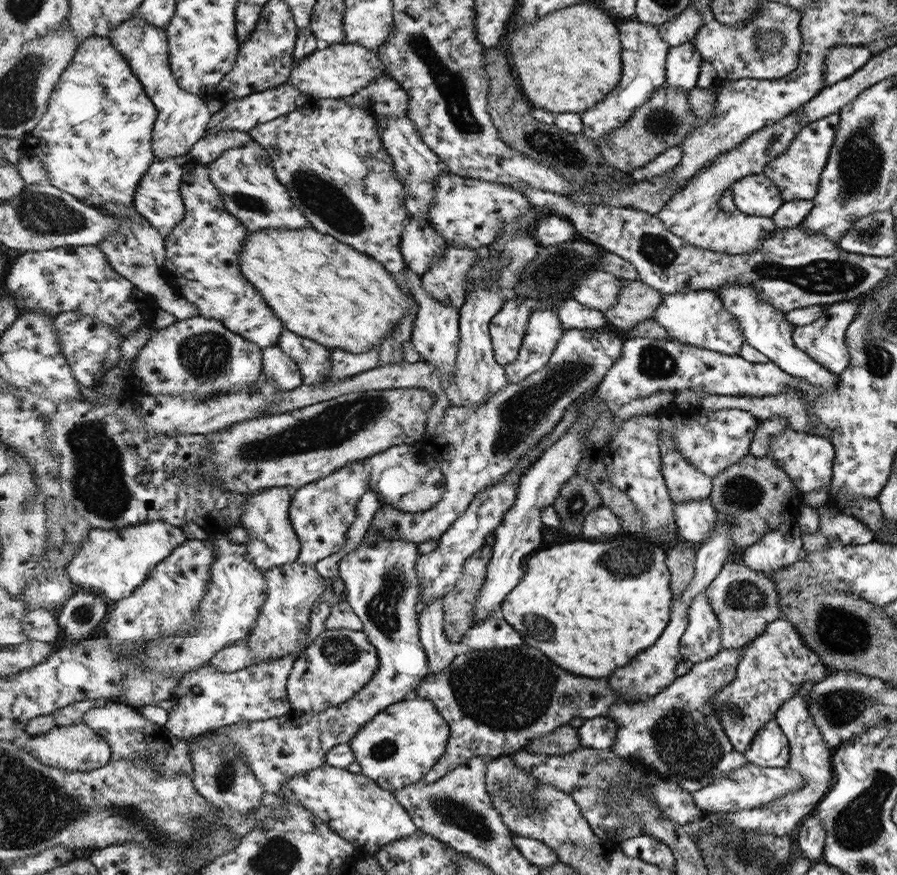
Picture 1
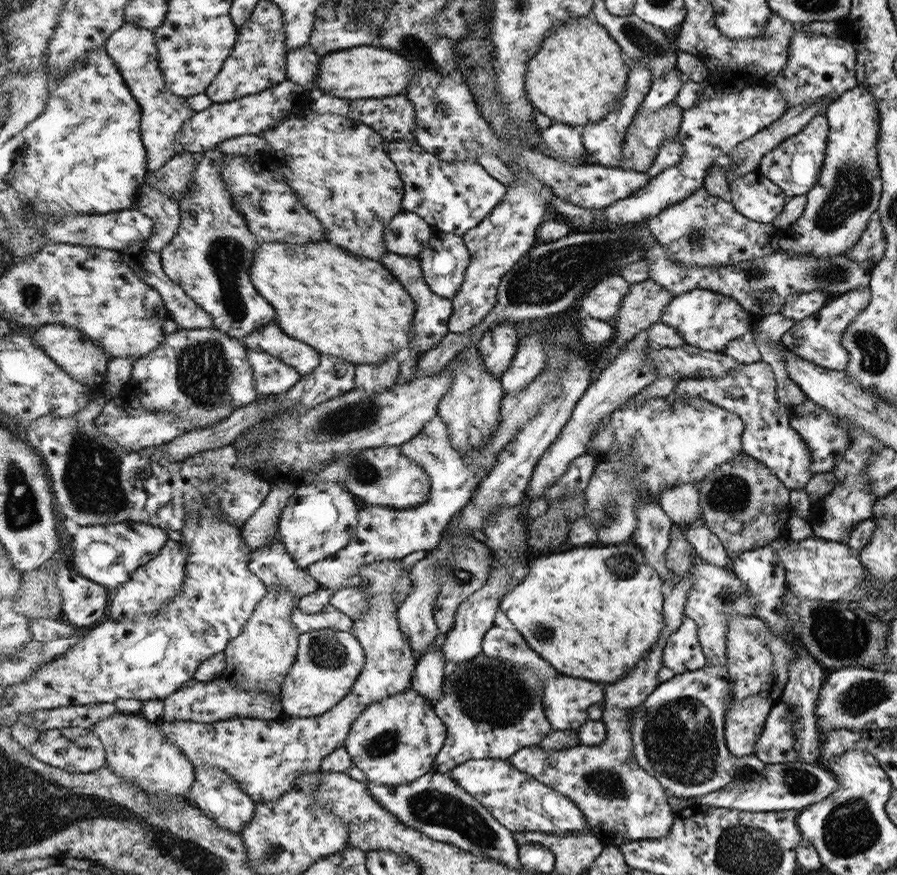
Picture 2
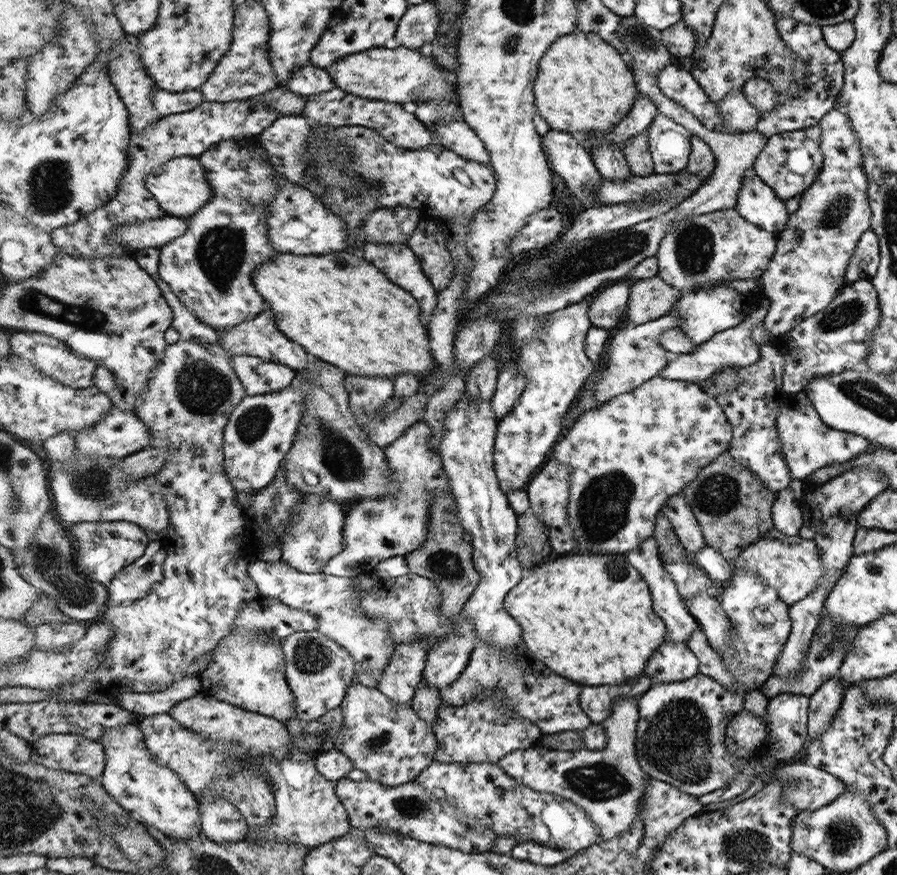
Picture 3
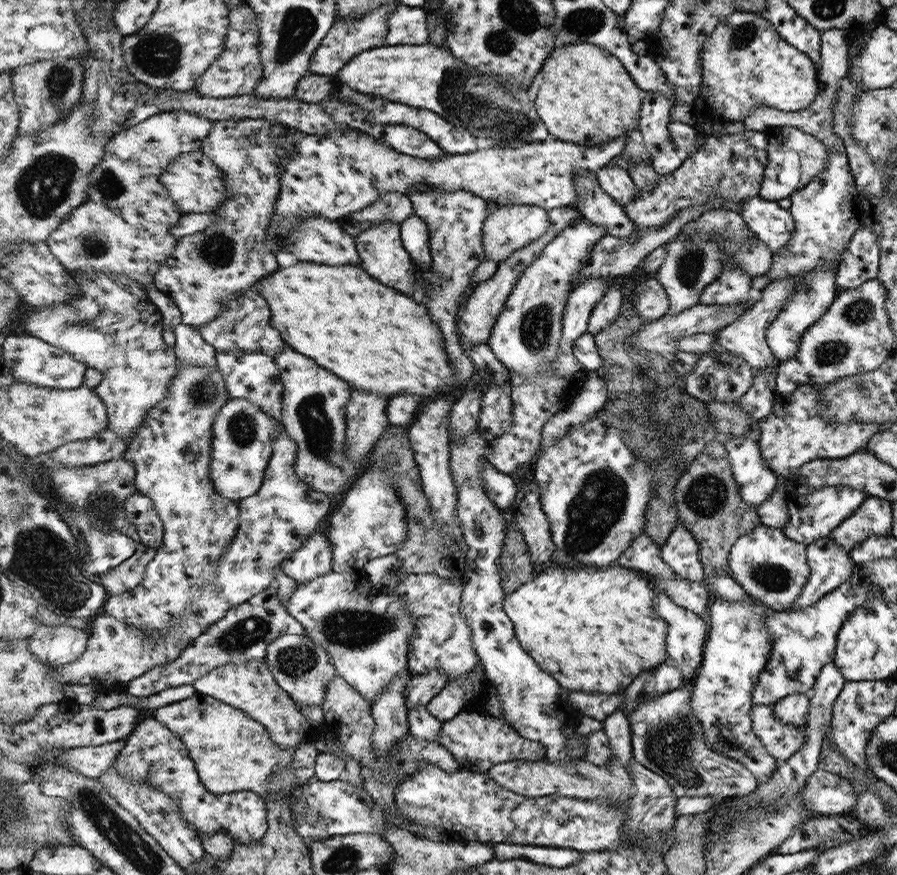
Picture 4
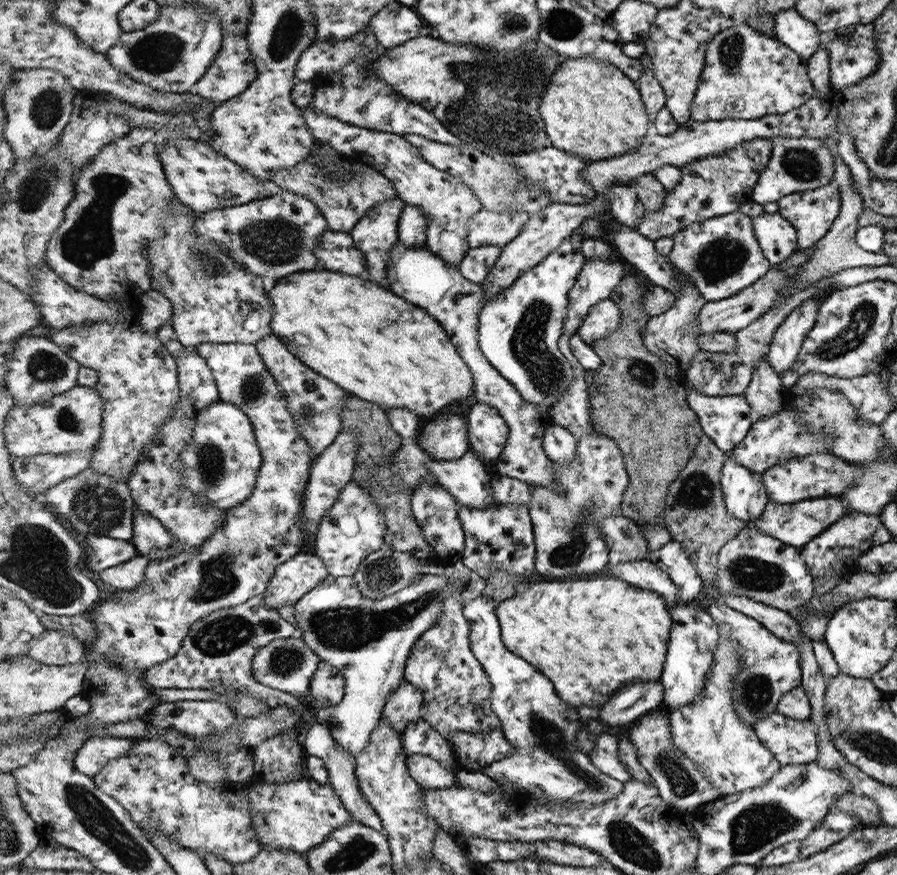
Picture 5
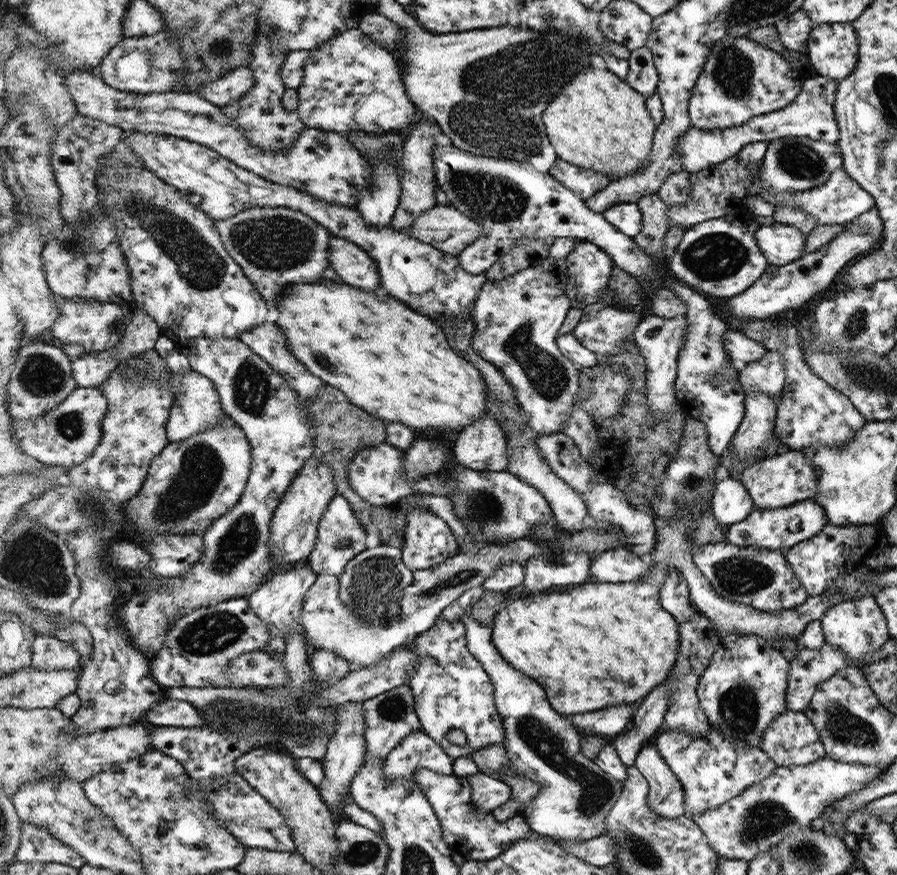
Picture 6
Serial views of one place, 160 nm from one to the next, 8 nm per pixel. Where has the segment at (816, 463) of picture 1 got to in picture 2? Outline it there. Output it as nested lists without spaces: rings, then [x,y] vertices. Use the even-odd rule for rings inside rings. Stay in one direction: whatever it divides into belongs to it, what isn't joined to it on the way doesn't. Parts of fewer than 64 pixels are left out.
[[[764,361],[747,363],[724,375],[724,378],[704,378],[681,380],[674,390],[678,398],[684,402],[692,398],[700,398],[706,402],[716,403],[740,415],[745,423],[742,437],[742,453],[757,459],[770,468],[778,479],[785,483],[789,490],[804,489],[814,475],[810,471],[812,455],[801,435],[793,429],[788,406],[778,400],[776,380],[772,368]]]

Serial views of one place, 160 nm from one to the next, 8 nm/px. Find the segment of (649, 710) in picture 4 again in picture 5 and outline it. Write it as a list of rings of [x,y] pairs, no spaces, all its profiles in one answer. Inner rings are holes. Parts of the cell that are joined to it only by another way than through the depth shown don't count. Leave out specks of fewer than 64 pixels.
[[[658,707],[658,711],[650,711],[646,713],[645,717],[642,717],[636,725],[632,726],[628,734],[625,734],[625,738],[628,738],[637,750],[637,757],[640,764],[650,773],[650,776],[654,781],[654,788],[658,790],[657,794],[664,800],[666,806],[671,809],[675,809],[682,814],[682,811],[688,811],[692,813],[698,806],[706,805],[708,802],[715,801],[721,798],[720,791],[716,790],[712,785],[709,778],[705,777],[703,770],[701,770],[701,764],[692,762],[689,758],[686,758],[685,754],[682,754],[681,750],[677,749],[677,746],[673,746],[673,738],[670,734],[670,712],[668,707]]]

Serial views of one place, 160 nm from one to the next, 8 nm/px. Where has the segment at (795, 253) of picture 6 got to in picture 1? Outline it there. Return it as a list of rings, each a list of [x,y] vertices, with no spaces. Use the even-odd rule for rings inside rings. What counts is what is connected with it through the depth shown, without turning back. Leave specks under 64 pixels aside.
[[[763,172],[738,179],[731,188],[733,189],[733,201],[737,205],[737,211],[747,216],[748,220],[753,220],[756,217],[771,217],[784,202],[781,190]]]

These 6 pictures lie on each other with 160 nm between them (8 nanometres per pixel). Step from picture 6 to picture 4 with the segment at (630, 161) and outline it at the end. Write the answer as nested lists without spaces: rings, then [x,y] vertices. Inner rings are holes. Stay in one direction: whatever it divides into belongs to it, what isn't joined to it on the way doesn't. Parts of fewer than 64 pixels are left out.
[[[587,42],[569,44],[559,47],[558,51],[545,60],[541,68],[542,84],[540,84],[536,102],[538,114],[542,116],[542,123],[562,142],[573,142],[580,146],[594,146],[610,142],[614,138],[627,136],[640,119],[640,88],[634,84],[634,78],[625,69],[621,59],[611,52]]]

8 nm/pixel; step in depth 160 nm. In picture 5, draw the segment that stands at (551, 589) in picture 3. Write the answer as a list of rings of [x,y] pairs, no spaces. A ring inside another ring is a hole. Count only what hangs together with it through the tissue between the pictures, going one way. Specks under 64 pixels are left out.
[[[606,572],[522,586],[513,598],[504,600],[496,609],[505,646],[514,654],[522,654],[522,658],[526,658],[536,670],[542,670],[542,674],[558,686],[558,694],[562,694],[570,706],[578,706],[580,700],[580,706],[590,708],[608,702],[614,692],[630,682],[662,682],[670,635],[673,626],[679,623],[674,618],[678,610],[661,594],[634,586]]]

